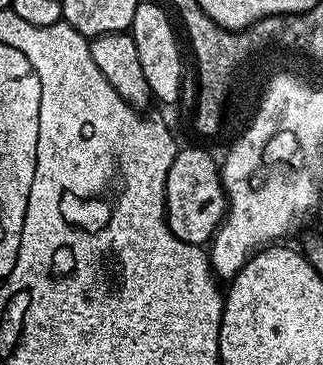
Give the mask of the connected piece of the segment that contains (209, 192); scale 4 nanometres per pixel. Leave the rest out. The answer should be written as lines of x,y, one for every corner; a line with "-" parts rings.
199,147
176,150
165,181
165,209
173,237
200,245
210,244
214,239
215,230
227,214
227,195
223,192
220,164
211,160
209,152

